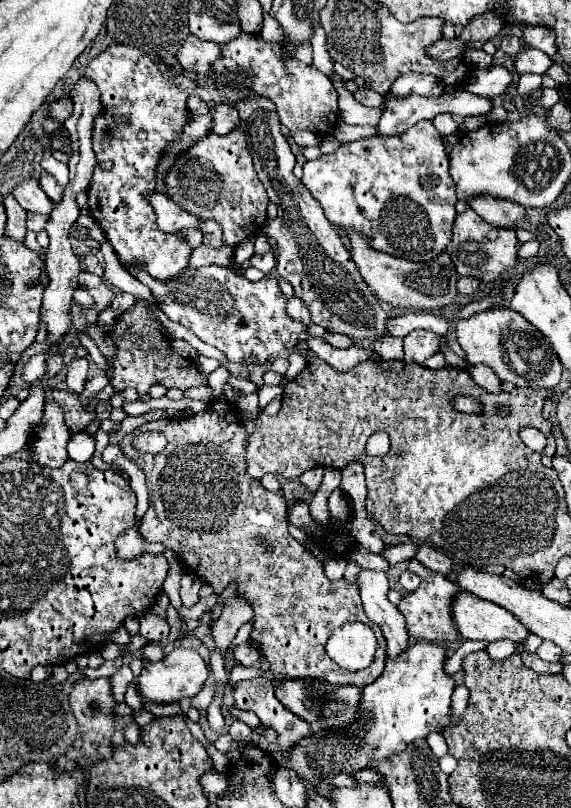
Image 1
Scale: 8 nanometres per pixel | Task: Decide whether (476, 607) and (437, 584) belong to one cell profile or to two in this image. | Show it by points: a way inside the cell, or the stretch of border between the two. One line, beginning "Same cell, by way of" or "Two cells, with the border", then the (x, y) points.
Two cells, with the border (460, 640), (458, 629), (452, 620), (451, 607), (455, 597), (461, 590)

